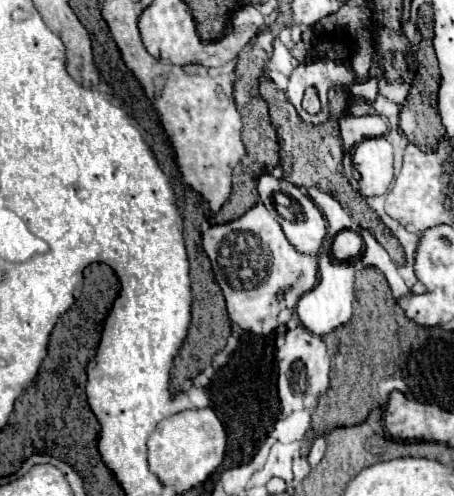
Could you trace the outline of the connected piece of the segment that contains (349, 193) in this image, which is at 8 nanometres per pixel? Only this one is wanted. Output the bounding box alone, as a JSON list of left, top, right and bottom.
[260,78,406,266]

